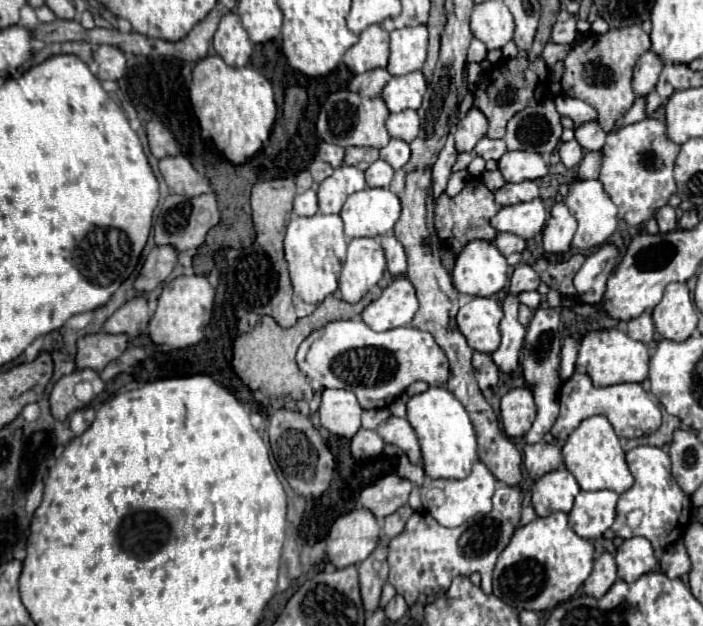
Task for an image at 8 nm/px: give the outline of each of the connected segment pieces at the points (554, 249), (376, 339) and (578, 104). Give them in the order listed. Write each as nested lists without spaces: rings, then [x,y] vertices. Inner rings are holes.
[[[560,201],[550,209],[550,219],[544,227],[544,251],[550,255],[560,255],[570,249],[572,237],[576,233],[576,219],[570,215],[568,207]]]
[[[356,319],[332,321],[314,331],[298,347],[296,363],[306,377],[320,381],[326,389],[352,391],[362,409],[388,407],[414,381],[426,381],[430,387],[444,387],[450,375],[448,359],[428,331],[408,325],[376,333],[364,321]]]
[[[558,95],[554,99],[556,109],[560,115],[566,115],[570,119],[574,119],[576,127],[586,123],[586,121],[594,121],[596,119],[596,109],[592,109],[588,103],[580,101],[580,99],[570,99],[566,95]]]

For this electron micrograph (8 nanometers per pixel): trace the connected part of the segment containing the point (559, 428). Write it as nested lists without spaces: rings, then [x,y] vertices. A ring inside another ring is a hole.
[[[574,373],[570,379],[566,379],[566,383],[560,389],[560,415],[554,423],[554,427],[550,429],[550,433],[556,439],[564,441],[590,415],[604,415],[612,423],[616,435],[626,437],[626,439],[656,433],[660,427],[660,419],[662,419],[658,405],[652,401],[648,391],[642,389],[640,383],[620,383],[620,385],[610,385],[610,387],[594,387],[588,375]]]

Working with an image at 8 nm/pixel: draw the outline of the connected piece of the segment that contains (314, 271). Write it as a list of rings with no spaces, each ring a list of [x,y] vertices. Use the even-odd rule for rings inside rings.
[[[318,213],[312,217],[292,217],[284,237],[284,253],[294,295],[304,303],[322,303],[338,289],[338,277],[346,257],[346,235],[342,231],[340,215]]]

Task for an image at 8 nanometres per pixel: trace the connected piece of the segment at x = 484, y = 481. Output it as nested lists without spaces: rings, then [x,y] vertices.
[[[480,461],[474,463],[472,473],[466,479],[430,479],[420,487],[420,497],[422,505],[430,515],[444,527],[458,527],[466,519],[478,515],[478,513],[488,513],[492,509],[492,495],[494,495],[496,479],[488,471],[488,467]]]

